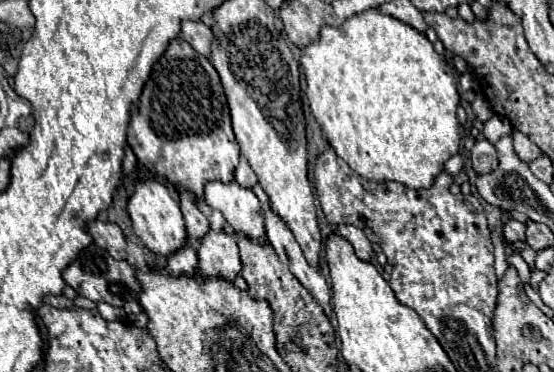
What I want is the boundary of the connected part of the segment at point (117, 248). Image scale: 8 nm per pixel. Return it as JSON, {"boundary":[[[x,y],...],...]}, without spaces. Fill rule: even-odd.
{"boundary":[[[95,220],[87,226],[87,230],[93,234],[93,240],[97,246],[103,246],[113,258],[125,260],[125,236],[117,224]]]}

